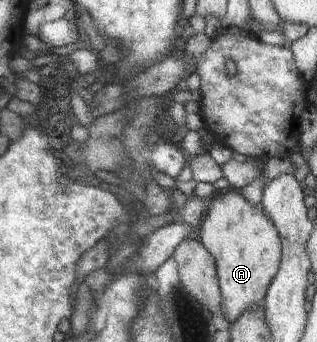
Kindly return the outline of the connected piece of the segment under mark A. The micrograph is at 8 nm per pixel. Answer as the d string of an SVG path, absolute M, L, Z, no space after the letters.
M239 191L213 196L204 221L200 224L201 242L216 259L220 292L224 298L223 322L234 323L249 309L257 309L267 286L279 274L279 260L283 260L283 244L278 228L264 208L253 204Z

